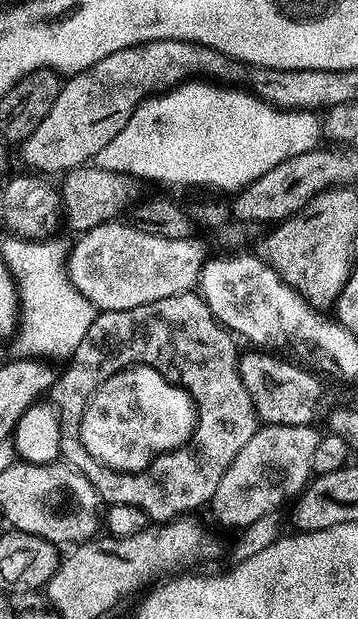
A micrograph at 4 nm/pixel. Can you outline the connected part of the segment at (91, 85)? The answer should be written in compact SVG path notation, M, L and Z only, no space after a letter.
M157 40L156 42L140 42L138 46L130 46L121 52L113 52L92 66L84 66L80 74L70 75L60 85L57 100L53 100L53 108L45 112L45 120L33 128L30 136L21 143L23 150L23 162L32 166L32 171L40 175L62 175L68 170L78 166L86 166L125 128L129 116L133 116L135 109L148 98L165 94L168 90L175 89L185 82L192 80L206 80L211 84L222 84L227 88L246 88L255 97L275 107L275 73L277 68L265 68L264 66L249 66L246 62L238 62L235 58L225 56L208 46L202 46L196 42L182 42L181 40Z

